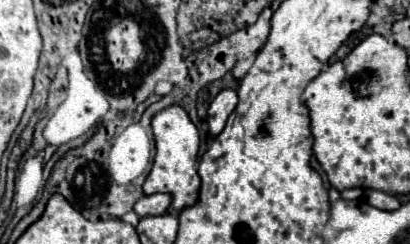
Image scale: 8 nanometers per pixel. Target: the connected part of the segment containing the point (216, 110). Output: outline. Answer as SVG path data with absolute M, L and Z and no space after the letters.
M223 89L211 103L209 107L209 115L207 115L207 123L209 123L209 133L213 137L217 137L225 123L227 117L233 113L233 109L237 107L237 93L233 89Z

